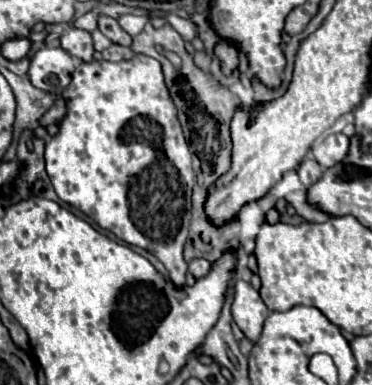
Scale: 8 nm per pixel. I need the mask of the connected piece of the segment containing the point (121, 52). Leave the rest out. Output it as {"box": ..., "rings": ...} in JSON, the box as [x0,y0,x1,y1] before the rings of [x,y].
{"box":[102,44,134,62],"rings":[[[112,44],[110,48],[106,48],[106,52],[102,52],[102,58],[104,60],[110,60],[110,62],[118,62],[118,60],[130,60],[134,56],[134,52],[126,46],[120,46],[120,44]]]}

